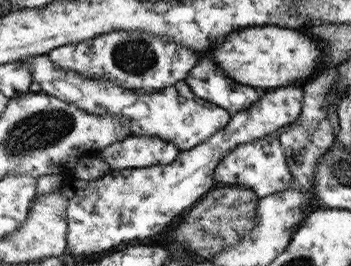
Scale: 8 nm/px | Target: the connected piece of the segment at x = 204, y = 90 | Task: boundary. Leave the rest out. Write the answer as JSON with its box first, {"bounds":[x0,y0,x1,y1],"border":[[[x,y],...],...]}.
{"bounds":[184,56,259,111],"border":[[[199,56],[184,81],[197,97],[225,110],[242,111],[259,100],[255,88],[233,82],[215,61],[203,56]]]}

